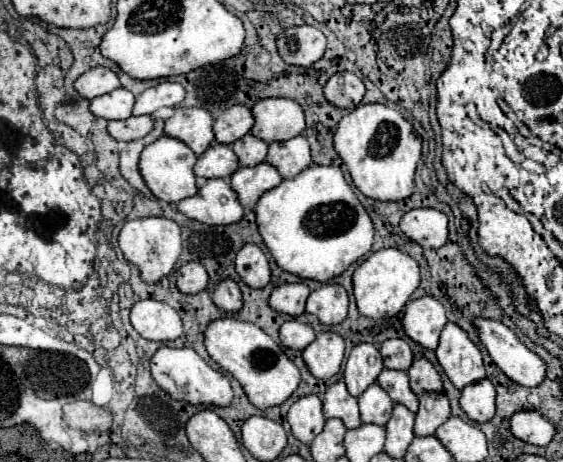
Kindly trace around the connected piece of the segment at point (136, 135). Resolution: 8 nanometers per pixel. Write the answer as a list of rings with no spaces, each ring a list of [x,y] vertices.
[[[141,115],[141,117],[129,117],[123,121],[109,121],[109,135],[117,141],[135,141],[153,131],[153,117]]]

